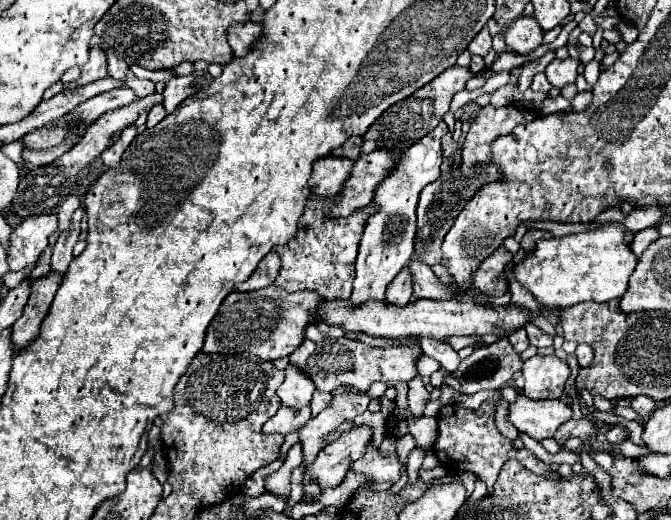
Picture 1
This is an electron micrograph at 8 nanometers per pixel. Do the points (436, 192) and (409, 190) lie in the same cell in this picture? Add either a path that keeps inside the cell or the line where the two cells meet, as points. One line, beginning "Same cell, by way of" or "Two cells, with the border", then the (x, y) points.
Two cells, with the border (415, 257), (416, 210), (419, 197), (421, 191), (427, 185), (434, 183), (442, 174)

